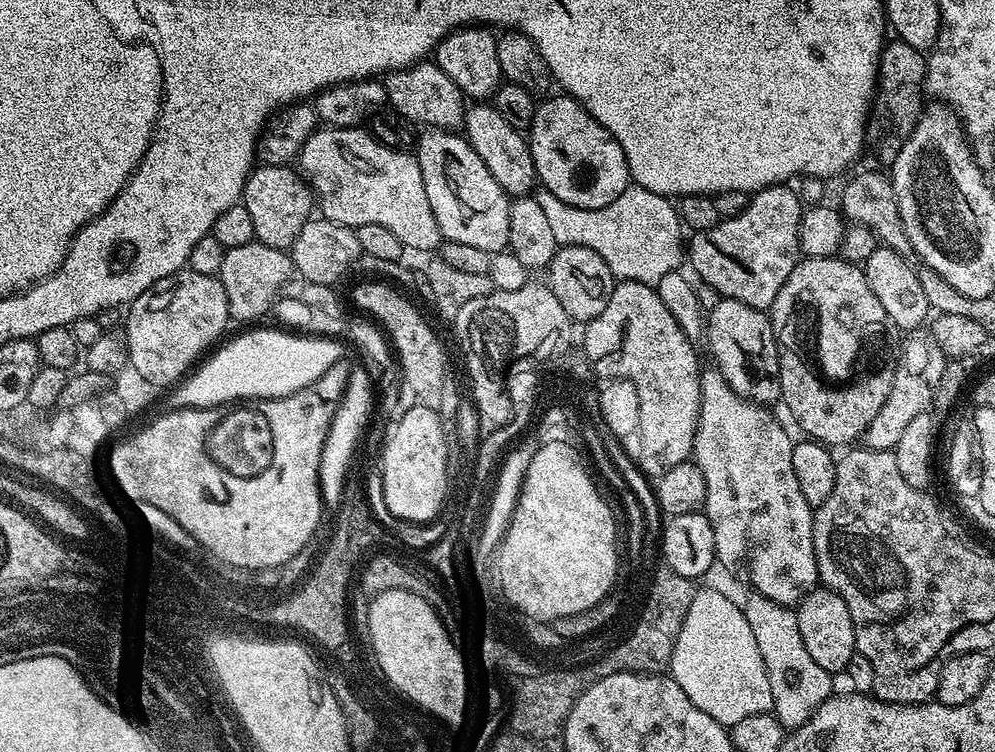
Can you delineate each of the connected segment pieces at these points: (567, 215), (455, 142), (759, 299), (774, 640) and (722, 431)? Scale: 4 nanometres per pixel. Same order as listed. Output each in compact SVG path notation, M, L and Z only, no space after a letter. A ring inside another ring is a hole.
M630 186L626 190L622 190L622 194L618 194L618 198L614 198L614 202L610 202L610 206L579 208L562 202L562 198L550 194L550 190L541 187L535 193L534 199L538 202L538 206L542 206L542 211L550 221L550 230L554 234L557 245L573 244L594 250L594 254L598 254L598 258L602 258L602 262L606 262L606 266L610 266L613 277L619 278L621 281L637 280L643 284L655 286L666 274L677 271L681 267L680 232L682 233L682 221L677 205L669 197L648 192L639 186Z
M428 130L425 136L414 147L414 155L422 170L422 178L426 186L426 194L430 198L430 206L436 211L436 221L440 227L441 237L445 240L462 242L476 246L489 254L502 252L508 248L510 234L510 197L507 192L494 182L494 174L486 170L486 162L478 158L475 150L468 145L463 135L443 130Z
M773 184L770 188L764 188L761 192L753 192L750 196L750 203L748 208L742 211L742 214L738 214L737 217L730 217L728 219L721 219L721 222L718 226L714 226L710 230L706 230L705 232L695 233L691 238L692 240L692 272L695 275L700 276L707 284L713 288L713 290L718 293L725 300L737 300L738 302L742 302L746 306L750 306L751 308L759 308L761 310L768 310L768 307L771 306L772 303L777 303L778 297L781 295L783 290L783 284L787 281L790 276L790 272L794 271L801 259L802 253L800 250L800 218L802 215L802 203L800 204L800 200L795 196L794 193L788 189L788 186L784 184Z
M751 594L742 600L744 617L750 622L754 642L758 642L758 654L766 666L772 695L772 712L784 730L795 730L812 716L813 712L833 695L833 677L806 651L802 634L798 634L798 622L791 607L774 602L759 594Z
M705 371L700 378L700 417L696 423L696 441L692 444L694 461L700 467L700 472L704 475L702 479L702 491L704 502L702 512L708 517L709 524L713 530L713 542L715 544L715 559L721 560L728 568L733 568L737 574L743 574L750 568L752 562L756 562L756 550L760 552L762 558L758 562L770 562L768 566L774 566L774 570L782 572L800 572L800 582L817 583L816 559L814 558L814 542L812 541L812 513L813 508L808 505L806 498L802 498L802 490L798 490L798 478L794 478L794 462L792 461L793 437L788 437L788 432L767 412L767 407L761 406L756 402L749 402L747 399L736 395L728 383L720 375L719 371Z

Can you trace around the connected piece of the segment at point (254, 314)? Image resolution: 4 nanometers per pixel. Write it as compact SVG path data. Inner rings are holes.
M259 242L227 249L222 258L218 278L226 290L229 317L233 321L256 320L259 316L267 317L293 276L292 258L285 249L271 248Z

